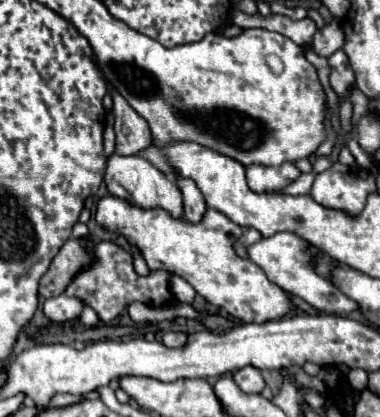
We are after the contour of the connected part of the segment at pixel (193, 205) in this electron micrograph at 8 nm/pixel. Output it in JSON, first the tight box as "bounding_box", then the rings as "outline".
{"bounding_box":[175,178,207,224],"outline":[[[175,178],[175,180],[177,180],[177,186],[179,186],[181,192],[183,192],[183,206],[185,206],[183,218],[189,220],[191,224],[201,222],[203,214],[207,212],[203,194],[201,194],[199,188],[195,186],[195,182],[191,182],[191,180],[181,180],[181,178]]]}

